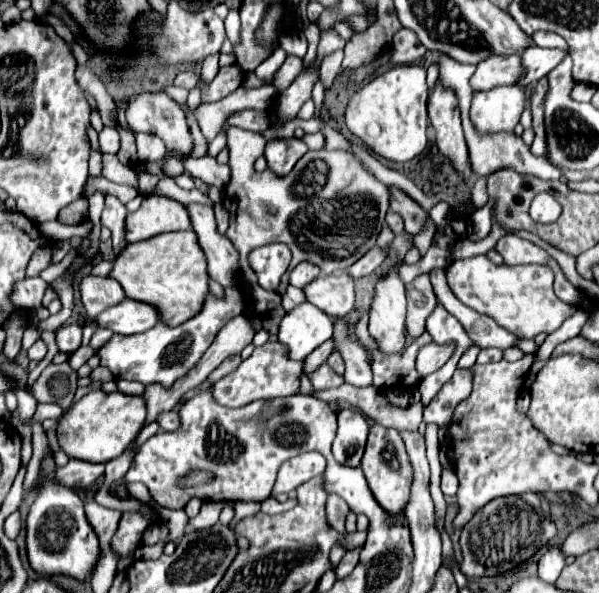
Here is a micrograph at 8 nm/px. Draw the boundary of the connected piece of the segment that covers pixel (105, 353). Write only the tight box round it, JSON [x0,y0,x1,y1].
[96,288,244,388]

